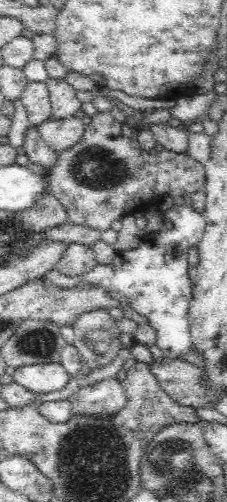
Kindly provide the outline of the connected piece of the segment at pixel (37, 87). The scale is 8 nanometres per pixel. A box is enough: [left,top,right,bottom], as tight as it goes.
[19,82,52,127]

